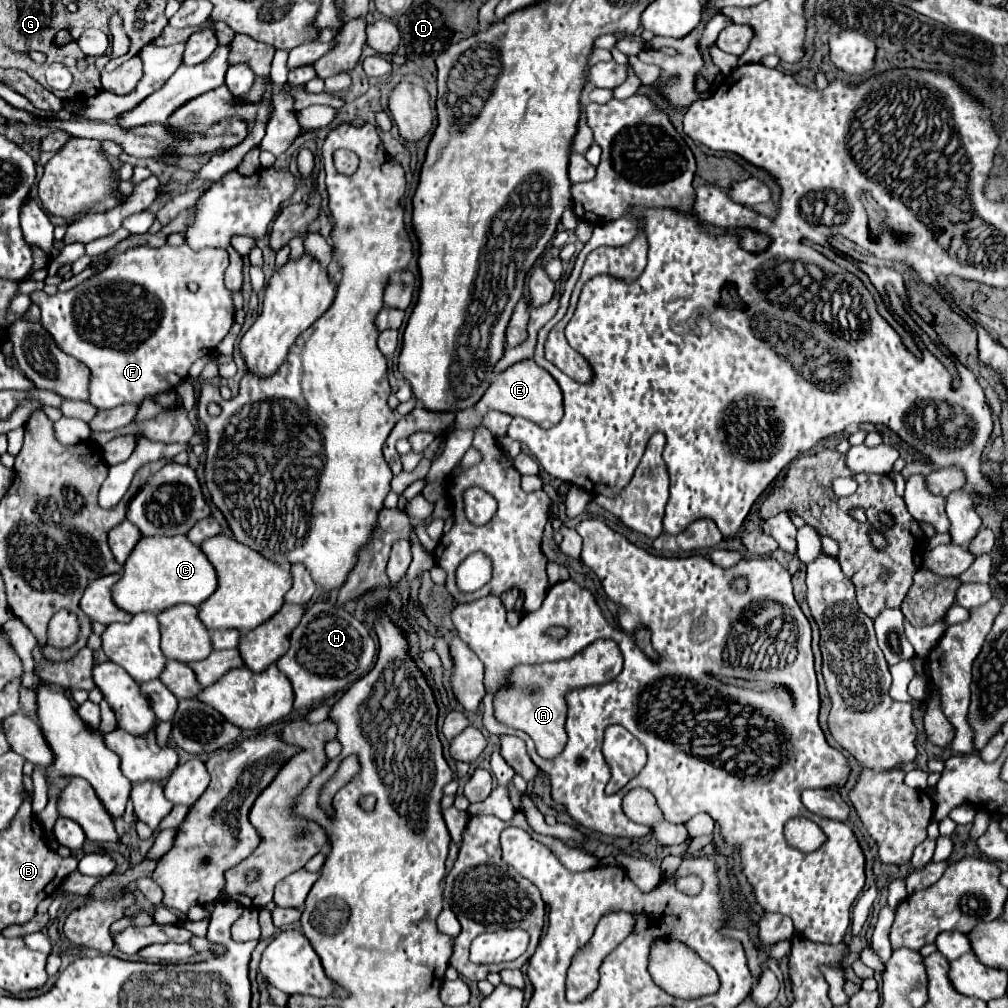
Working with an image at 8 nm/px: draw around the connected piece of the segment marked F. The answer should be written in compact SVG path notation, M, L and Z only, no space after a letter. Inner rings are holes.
M189 245L131 249L117 255L107 269L89 277L75 289L57 293L55 297L45 291L33 291L31 301L41 309L41 323L51 333L55 343L89 367L89 403L99 409L111 409L121 403L141 403L149 395L175 389L187 377L187 371L195 359L215 351L217 343L227 335L233 323L231 293L223 285L227 265L229 257L223 249L193 251ZM189 281L199 283L197 293L187 289Z

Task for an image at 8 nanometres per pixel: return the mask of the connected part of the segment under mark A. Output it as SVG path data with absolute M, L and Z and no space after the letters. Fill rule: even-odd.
M597 639L587 645L583 651L573 655L571 659L563 659L547 665L519 665L513 667L509 675L510 685L495 693L497 705L497 721L515 729L525 731L533 737L537 753L545 759L559 755L567 743L565 735L565 691L585 685L601 685L613 681L623 669L623 655L615 641ZM533 691L533 693L529 693Z

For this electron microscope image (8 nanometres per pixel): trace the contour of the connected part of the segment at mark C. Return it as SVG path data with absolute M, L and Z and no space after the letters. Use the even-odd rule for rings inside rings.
M185 535L141 537L123 565L121 579L111 587L117 607L135 615L141 611L161 613L171 605L203 603L217 587L217 575L203 551L189 543Z

